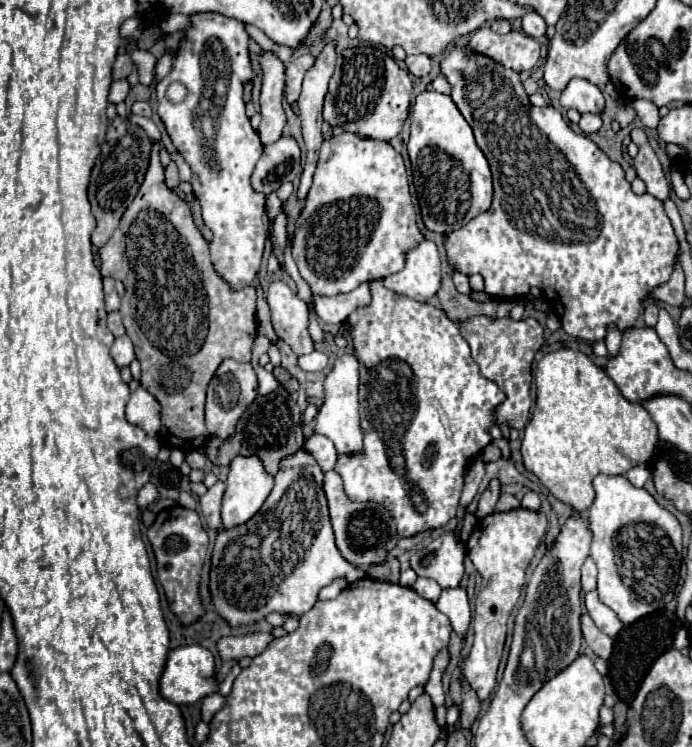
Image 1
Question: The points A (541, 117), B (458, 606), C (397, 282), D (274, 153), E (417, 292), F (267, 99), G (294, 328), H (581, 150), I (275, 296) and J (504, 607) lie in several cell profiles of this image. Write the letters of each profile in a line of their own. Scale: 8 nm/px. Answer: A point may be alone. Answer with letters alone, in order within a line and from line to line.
A H
B
C E
D
F
G I
J

